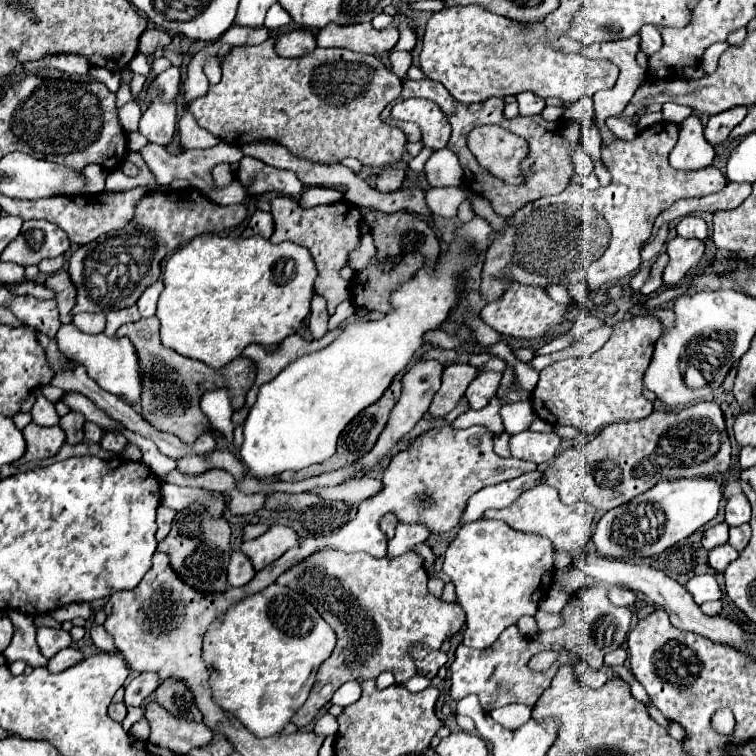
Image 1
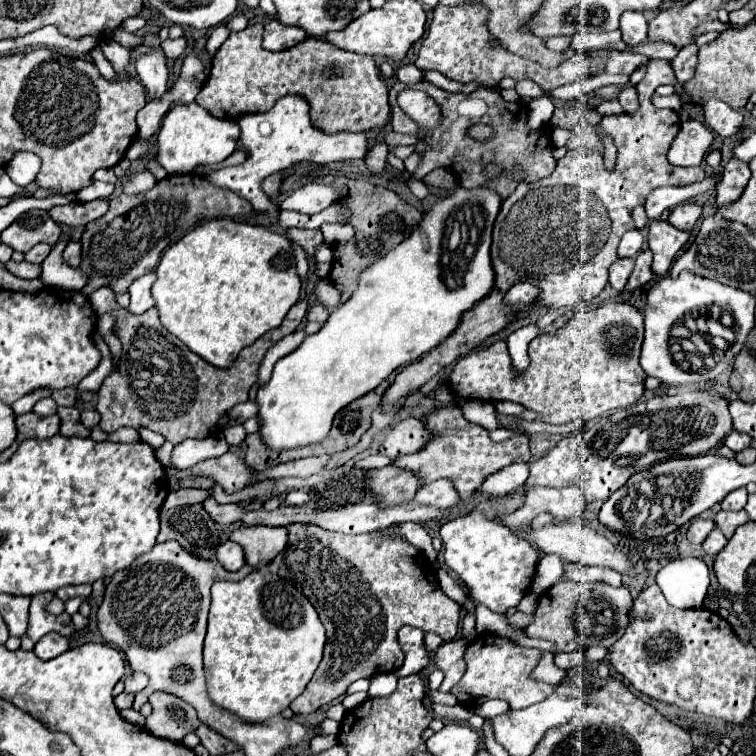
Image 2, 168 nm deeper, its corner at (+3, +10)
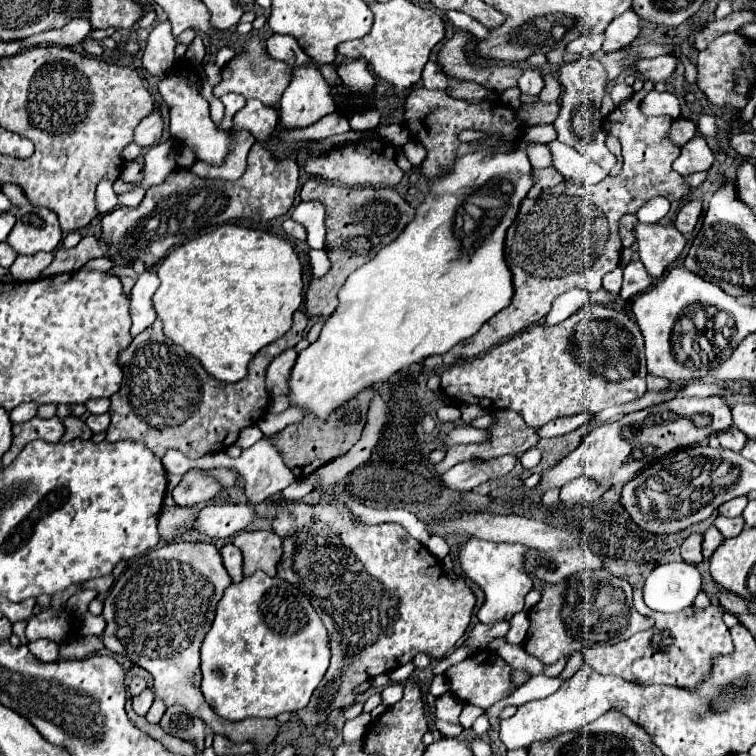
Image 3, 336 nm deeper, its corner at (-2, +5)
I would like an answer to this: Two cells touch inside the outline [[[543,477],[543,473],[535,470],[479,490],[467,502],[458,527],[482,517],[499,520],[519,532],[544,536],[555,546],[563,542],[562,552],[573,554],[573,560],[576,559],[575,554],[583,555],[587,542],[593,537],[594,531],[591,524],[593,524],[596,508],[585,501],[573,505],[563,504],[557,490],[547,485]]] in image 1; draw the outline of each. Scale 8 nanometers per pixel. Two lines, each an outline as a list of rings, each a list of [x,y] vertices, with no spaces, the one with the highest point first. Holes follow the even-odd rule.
[[[535,470],[518,476],[515,479],[503,481],[479,490],[467,502],[458,527],[484,517],[485,510],[500,507],[506,508],[506,506],[512,504],[520,493],[525,492],[528,488],[532,488],[534,483],[537,483],[543,477],[543,473],[541,474]]]
[[[542,478],[534,483],[532,488],[520,493],[506,508],[485,510],[484,517],[506,522],[508,526],[511,526],[511,529],[519,530],[519,532],[544,536],[555,546],[563,542],[562,552],[573,554],[574,560],[576,559],[575,554],[583,555],[587,542],[593,537],[594,531],[591,524],[593,524],[595,512],[596,508],[589,502],[580,501],[573,505],[563,504],[557,490],[547,485],[547,482]]]

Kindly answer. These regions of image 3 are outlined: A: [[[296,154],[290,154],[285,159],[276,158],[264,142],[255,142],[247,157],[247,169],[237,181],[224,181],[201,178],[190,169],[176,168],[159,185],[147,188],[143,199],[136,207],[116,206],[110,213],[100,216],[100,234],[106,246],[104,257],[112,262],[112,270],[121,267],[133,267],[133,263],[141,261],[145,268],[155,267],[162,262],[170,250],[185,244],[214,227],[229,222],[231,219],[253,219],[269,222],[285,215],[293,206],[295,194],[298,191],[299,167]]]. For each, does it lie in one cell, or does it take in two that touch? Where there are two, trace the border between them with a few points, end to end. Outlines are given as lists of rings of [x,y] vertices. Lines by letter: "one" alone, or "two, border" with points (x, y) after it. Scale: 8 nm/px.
A: one

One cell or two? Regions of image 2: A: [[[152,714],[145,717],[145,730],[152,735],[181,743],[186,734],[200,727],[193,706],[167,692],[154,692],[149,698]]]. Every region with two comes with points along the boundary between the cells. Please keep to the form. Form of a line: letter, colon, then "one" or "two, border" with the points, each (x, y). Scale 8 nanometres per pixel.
A: one

